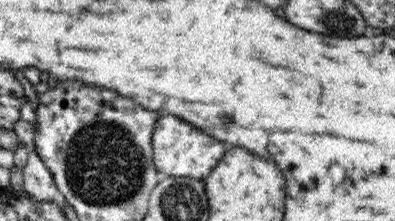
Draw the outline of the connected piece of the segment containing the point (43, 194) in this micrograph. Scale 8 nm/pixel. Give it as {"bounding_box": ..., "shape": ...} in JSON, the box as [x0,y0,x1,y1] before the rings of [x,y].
{"bounding_box":[22,152,58,201],"shape":[[[37,152],[28,153],[27,161],[22,167],[22,176],[24,191],[39,201],[52,200],[57,195],[58,189],[51,172]]]}

